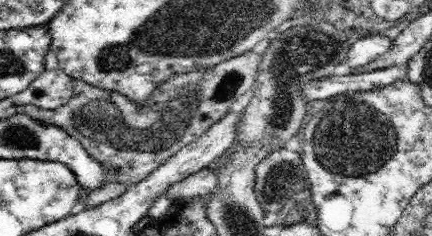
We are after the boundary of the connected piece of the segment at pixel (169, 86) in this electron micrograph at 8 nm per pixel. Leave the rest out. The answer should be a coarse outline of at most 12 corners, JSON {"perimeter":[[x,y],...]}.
{"perimeter":[[262,55],[159,82],[140,106],[76,80],[31,119],[143,181],[253,89]]}

